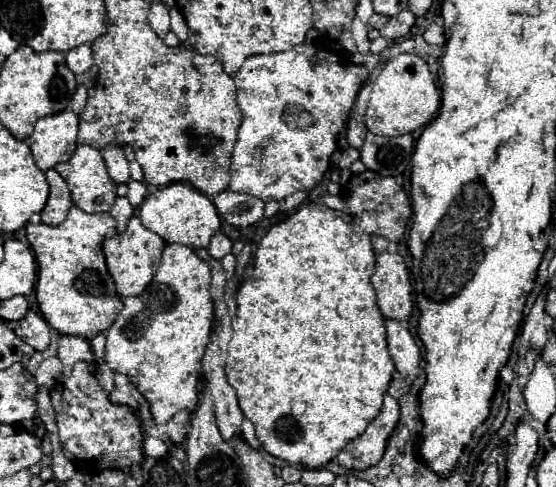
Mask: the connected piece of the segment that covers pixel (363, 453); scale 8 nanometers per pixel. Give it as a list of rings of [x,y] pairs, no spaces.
[[[386,396],[382,410],[374,416],[366,432],[340,450],[340,454],[336,456],[338,462],[350,470],[362,470],[376,464],[385,452],[388,436],[398,424],[399,414],[398,402],[392,396]]]

